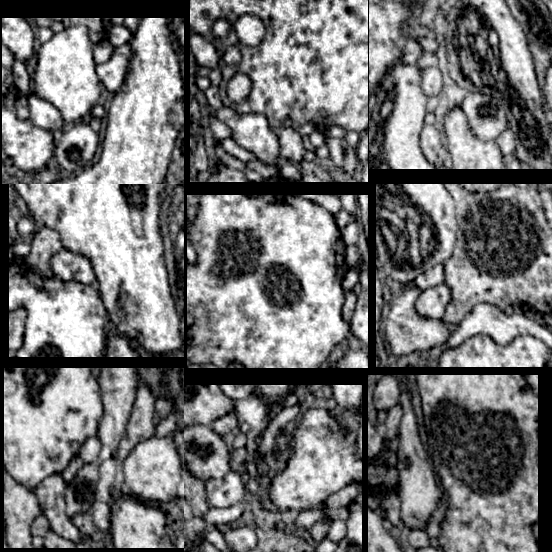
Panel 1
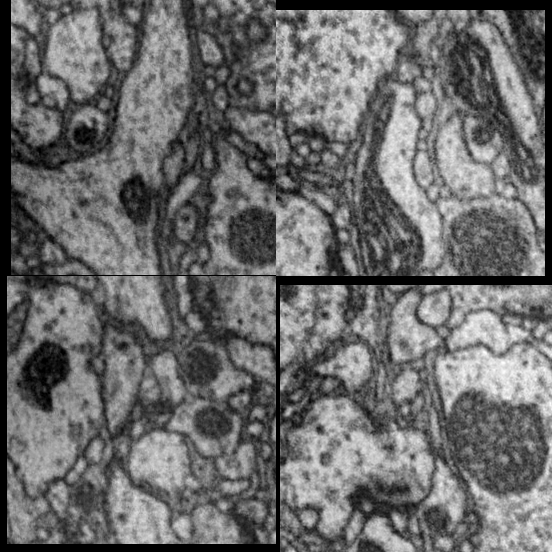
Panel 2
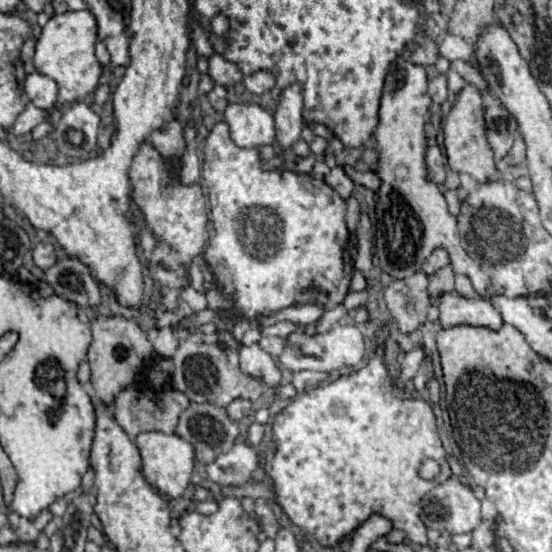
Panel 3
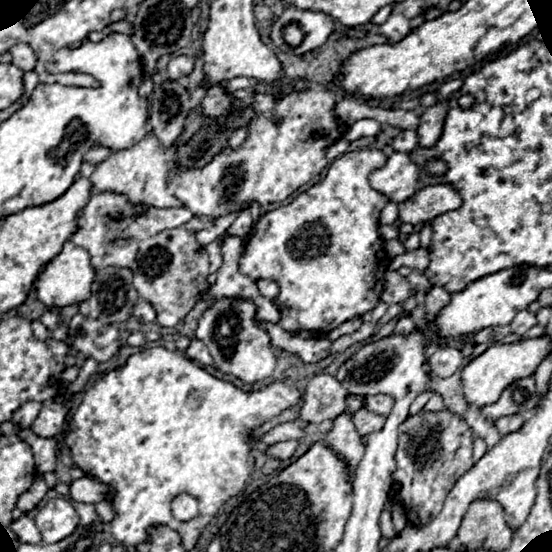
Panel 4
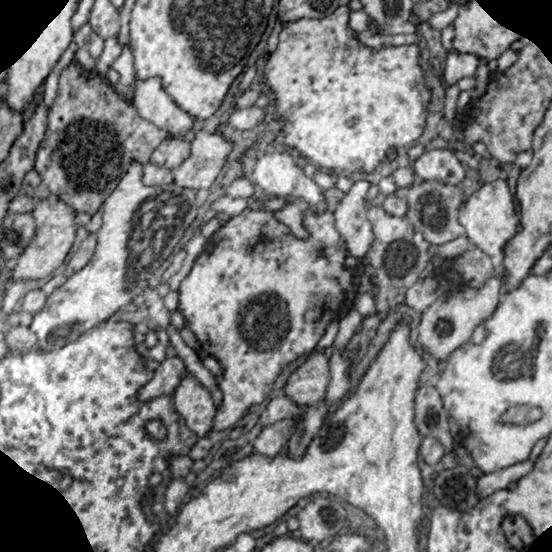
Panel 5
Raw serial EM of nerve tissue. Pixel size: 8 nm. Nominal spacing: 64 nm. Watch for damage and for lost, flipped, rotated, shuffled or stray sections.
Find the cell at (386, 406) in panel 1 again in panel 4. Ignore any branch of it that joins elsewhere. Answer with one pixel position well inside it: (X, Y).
(285, 433)

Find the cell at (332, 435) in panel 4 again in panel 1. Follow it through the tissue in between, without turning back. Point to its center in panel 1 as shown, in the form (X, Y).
(486, 320)

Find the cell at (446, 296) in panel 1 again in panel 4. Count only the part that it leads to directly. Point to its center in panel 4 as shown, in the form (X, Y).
(365, 423)

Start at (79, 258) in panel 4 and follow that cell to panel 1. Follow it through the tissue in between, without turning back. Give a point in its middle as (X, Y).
(153, 471)

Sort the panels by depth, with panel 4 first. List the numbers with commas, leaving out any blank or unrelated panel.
4, 3, 5, 2, 1

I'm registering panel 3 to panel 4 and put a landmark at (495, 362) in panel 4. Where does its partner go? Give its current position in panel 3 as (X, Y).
(461, 130)

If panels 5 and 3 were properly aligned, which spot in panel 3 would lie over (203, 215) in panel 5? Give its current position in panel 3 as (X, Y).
(371, 271)

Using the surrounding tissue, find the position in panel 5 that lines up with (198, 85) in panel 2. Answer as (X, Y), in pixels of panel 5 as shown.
(210, 475)

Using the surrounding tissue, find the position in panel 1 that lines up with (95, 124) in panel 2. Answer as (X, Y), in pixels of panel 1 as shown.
(87, 143)

